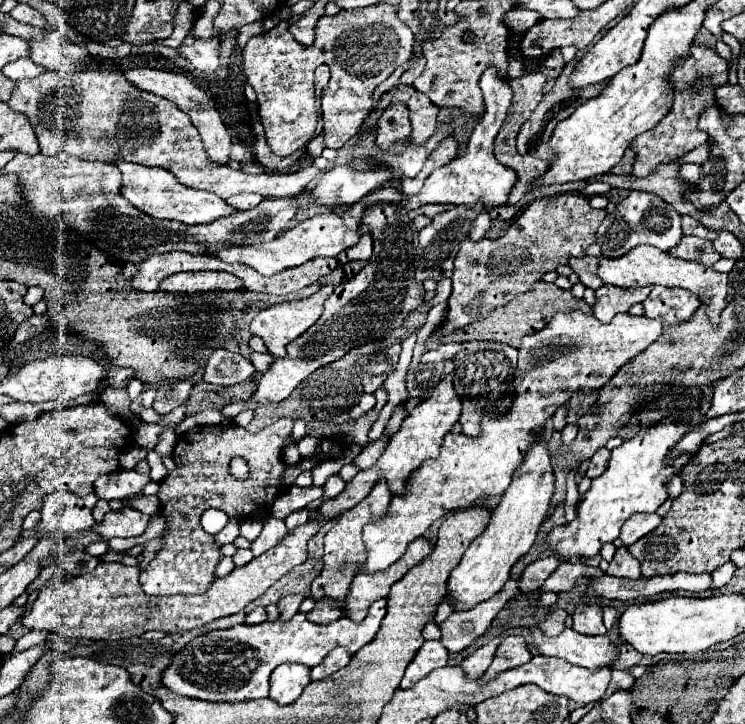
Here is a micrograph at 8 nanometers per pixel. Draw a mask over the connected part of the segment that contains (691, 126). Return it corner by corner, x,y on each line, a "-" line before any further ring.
694,45
690,49
690,57
680,61
676,65
676,71
672,73
672,85
674,85
674,105
672,111
658,123
656,129
643,133
630,145
638,155
632,173
638,177
654,173
654,169
660,163
672,163
674,159
682,157
684,153
704,145
708,141
708,135
698,129
698,117
704,109
714,105
714,89
724,85
728,81
728,65
726,61
714,51
706,47

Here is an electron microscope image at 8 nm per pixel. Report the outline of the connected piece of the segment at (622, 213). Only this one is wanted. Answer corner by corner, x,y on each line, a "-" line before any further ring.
632,191
614,213
606,215
602,225
596,231
596,243
602,249
602,255
608,259
616,259
626,255
630,249
642,243
652,243
654,247
662,251
674,249
682,239
682,227
680,227
680,215
678,211
662,201
660,197
644,191

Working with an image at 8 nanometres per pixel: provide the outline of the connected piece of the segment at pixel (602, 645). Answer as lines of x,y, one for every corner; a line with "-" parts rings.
530,627
534,635
534,643
542,655
562,657
574,665
586,667
592,673
602,667
612,667
620,649
608,635
604,637
588,637
580,635
572,629
564,629
558,637
546,637
540,629

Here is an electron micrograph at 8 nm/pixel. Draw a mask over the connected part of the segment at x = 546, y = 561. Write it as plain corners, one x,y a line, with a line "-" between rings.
544,557
544,559
536,559
534,563
526,565
522,577
520,577
520,589
524,593
532,593
542,589
544,581
556,571
556,567
560,565
560,559
556,561
556,557

